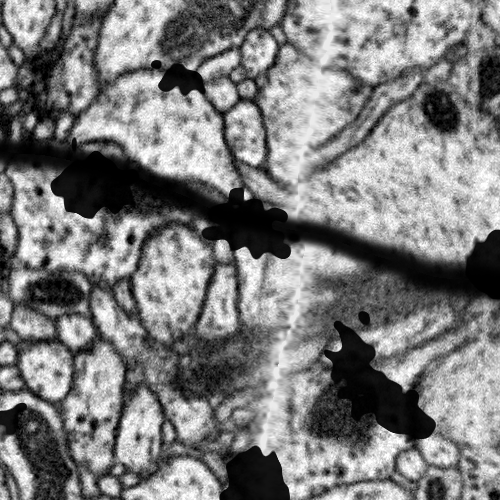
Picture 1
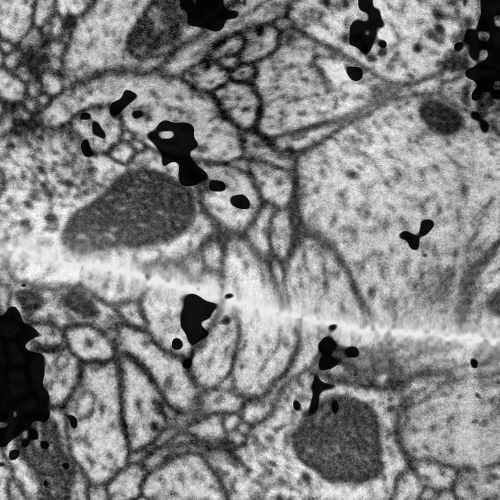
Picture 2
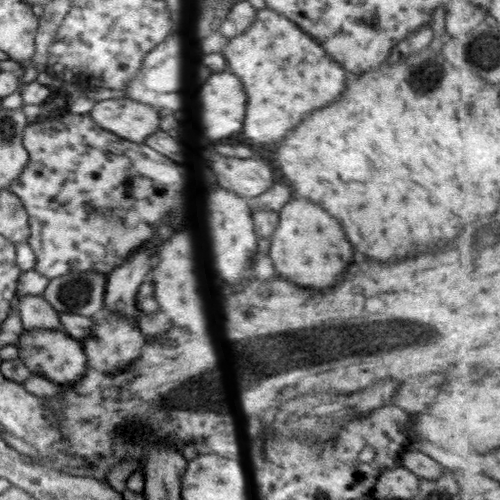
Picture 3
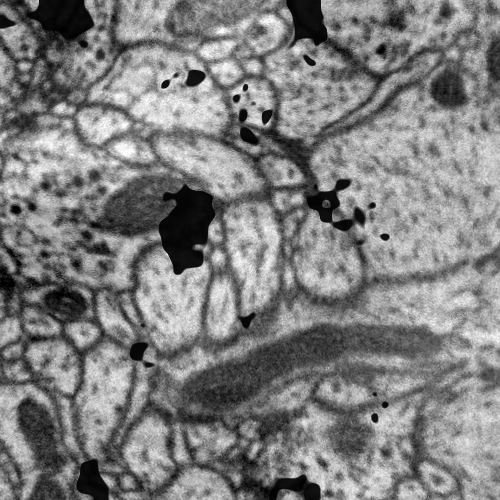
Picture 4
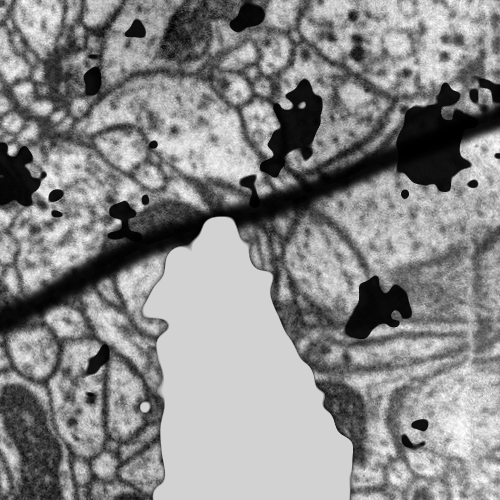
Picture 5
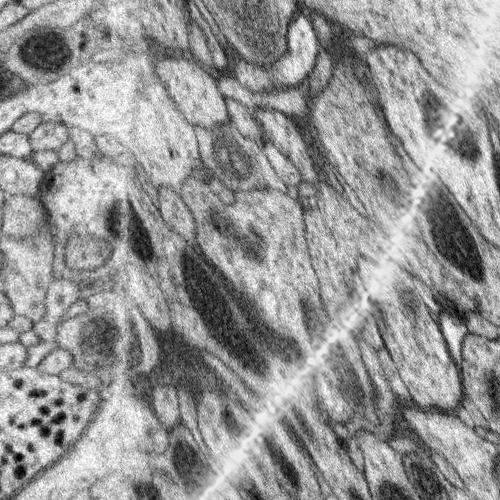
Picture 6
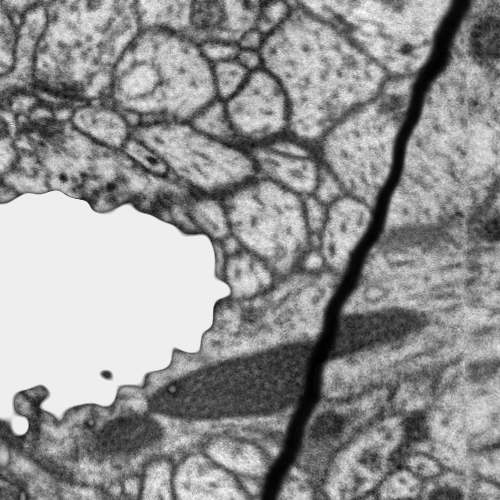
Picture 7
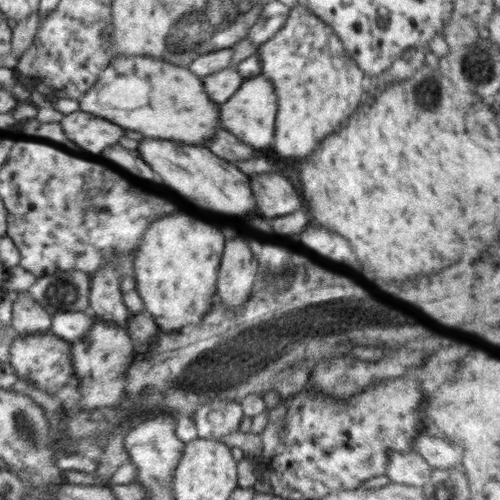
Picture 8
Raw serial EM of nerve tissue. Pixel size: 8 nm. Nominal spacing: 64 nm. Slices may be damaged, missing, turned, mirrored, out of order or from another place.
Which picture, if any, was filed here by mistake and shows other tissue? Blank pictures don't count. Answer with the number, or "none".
6

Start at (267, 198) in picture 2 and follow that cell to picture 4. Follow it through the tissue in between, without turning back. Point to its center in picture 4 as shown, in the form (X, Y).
(280, 172)

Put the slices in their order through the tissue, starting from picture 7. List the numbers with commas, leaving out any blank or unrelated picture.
7, 3, 8, 4, 1, 5, 2

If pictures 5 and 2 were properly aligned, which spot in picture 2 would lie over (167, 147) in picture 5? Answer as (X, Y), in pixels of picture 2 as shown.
(137, 126)

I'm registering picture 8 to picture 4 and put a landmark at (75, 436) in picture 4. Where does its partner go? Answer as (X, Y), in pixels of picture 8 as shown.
(68, 442)

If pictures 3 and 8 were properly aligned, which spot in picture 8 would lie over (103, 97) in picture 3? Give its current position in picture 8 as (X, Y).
(69, 110)

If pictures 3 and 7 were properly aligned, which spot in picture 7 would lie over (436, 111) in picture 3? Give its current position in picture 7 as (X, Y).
(438, 105)

